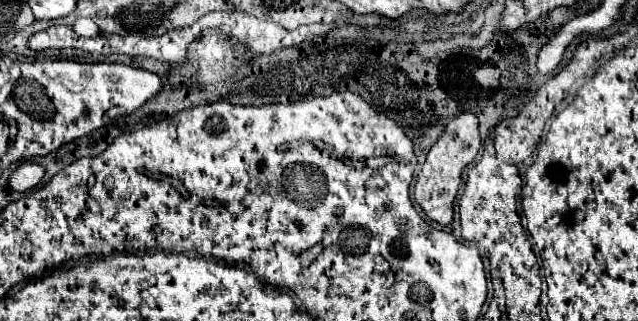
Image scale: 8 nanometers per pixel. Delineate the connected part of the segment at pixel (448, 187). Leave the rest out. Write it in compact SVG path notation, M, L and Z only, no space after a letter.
M460 113L456 119L452 119L448 123L448 127L440 135L440 139L430 149L430 153L426 157L426 163L424 163L424 167L418 175L414 197L422 205L426 215L432 217L436 223L440 223L440 225L450 225L452 223L452 215L454 215L452 201L454 201L454 195L456 195L458 185L460 185L462 169L468 163L474 161L474 157L478 153L478 147L480 147L478 117L474 113Z

